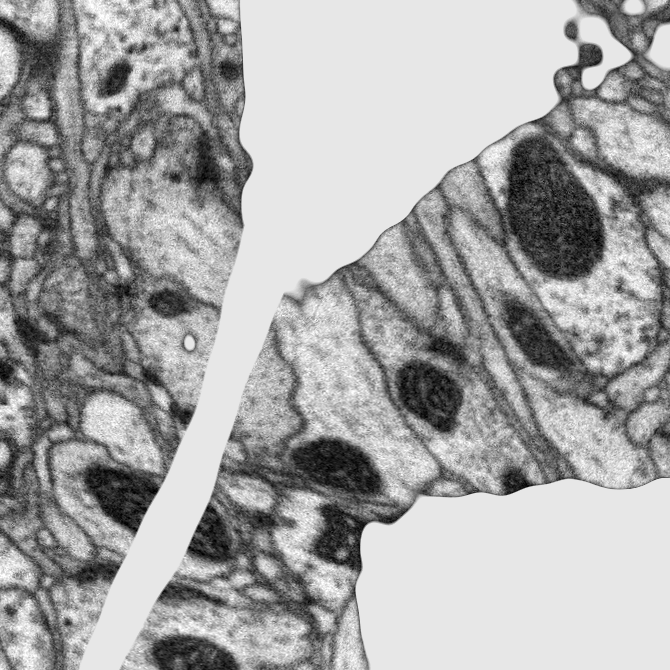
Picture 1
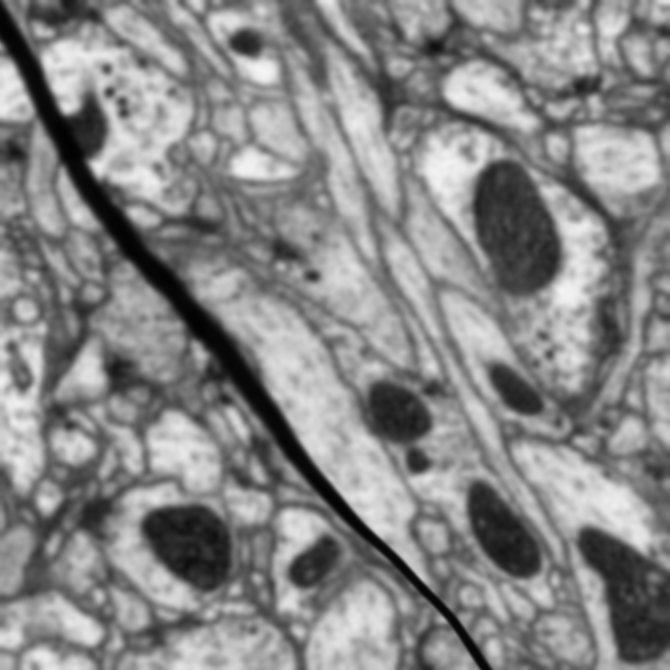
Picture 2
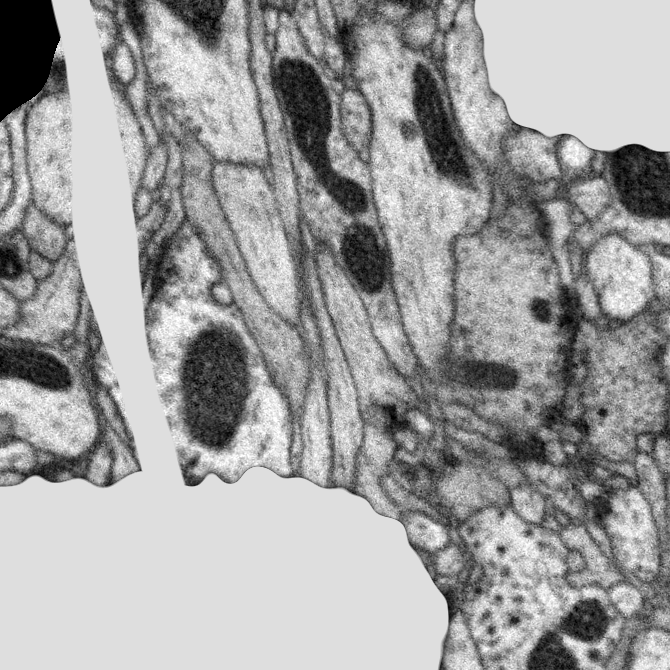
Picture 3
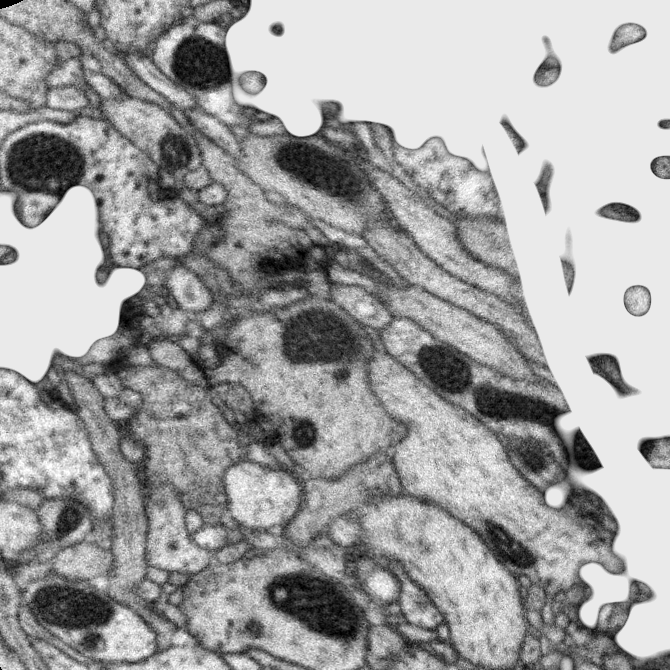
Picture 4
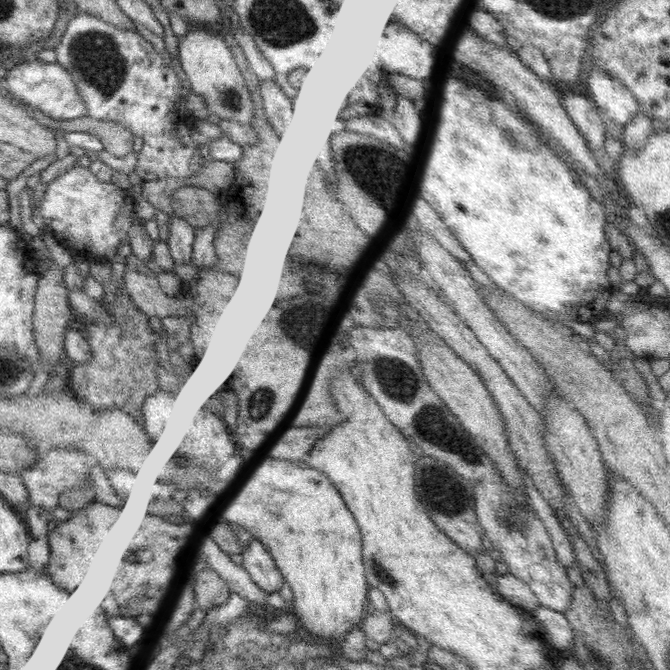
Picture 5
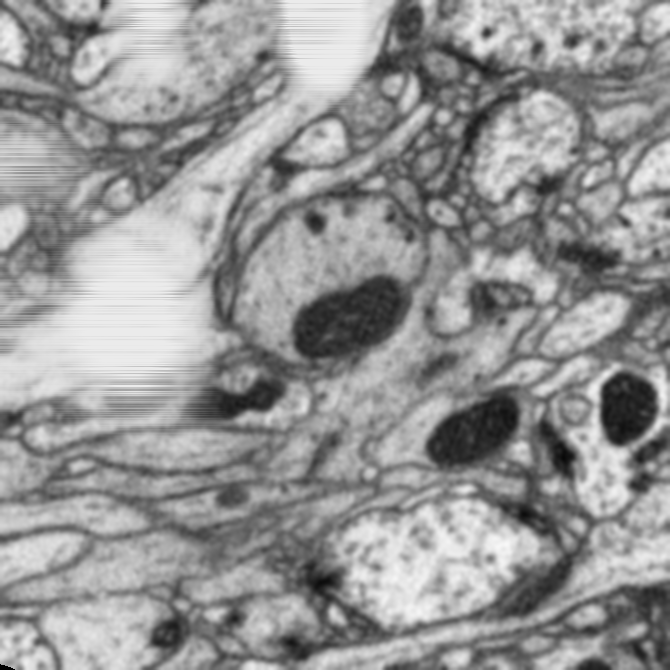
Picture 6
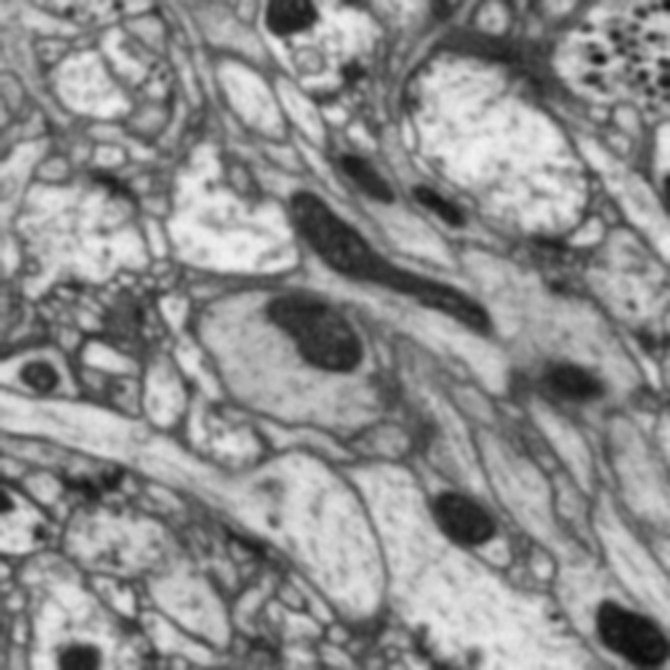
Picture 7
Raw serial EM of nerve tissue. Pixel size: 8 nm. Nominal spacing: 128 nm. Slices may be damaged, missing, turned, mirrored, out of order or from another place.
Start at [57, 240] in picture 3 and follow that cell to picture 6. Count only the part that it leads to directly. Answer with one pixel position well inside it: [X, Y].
[197, 653]

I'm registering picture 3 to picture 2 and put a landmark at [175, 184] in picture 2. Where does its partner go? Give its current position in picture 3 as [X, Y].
[491, 538]

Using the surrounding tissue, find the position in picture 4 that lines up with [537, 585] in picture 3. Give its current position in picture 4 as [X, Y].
[115, 219]

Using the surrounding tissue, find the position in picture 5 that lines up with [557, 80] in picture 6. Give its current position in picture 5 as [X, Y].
[19, 203]

